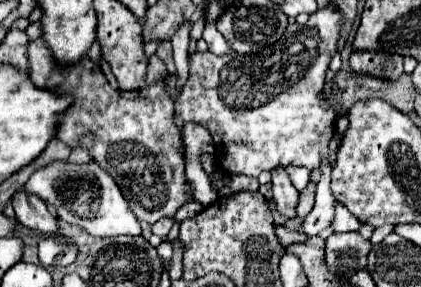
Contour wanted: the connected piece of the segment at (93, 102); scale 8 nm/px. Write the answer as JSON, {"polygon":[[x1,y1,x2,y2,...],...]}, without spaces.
{"polygon":[[40,38,28,44,28,60,30,80,36,88,58,96,72,94,74,98,72,106,56,118,56,136,74,148,84,132,94,132,94,148,90,156,114,176,138,220,154,224,160,218,174,216,184,202,192,200,184,190,186,176,180,154,182,136,174,124,174,106,164,90,164,82,132,92,114,90,100,66,90,58,84,58,76,66,60,68]]}

